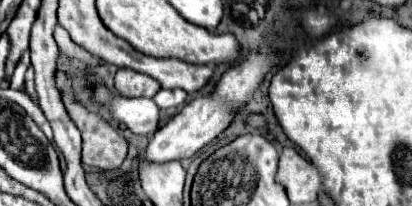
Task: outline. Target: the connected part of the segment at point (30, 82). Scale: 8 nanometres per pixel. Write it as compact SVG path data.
M30 65L30 68L28 68L25 74L24 85L26 87L26 92L30 97L30 99L33 102L36 102L36 104L38 104L38 97L36 94L36 89L34 84L34 69L32 68L32 65Z

